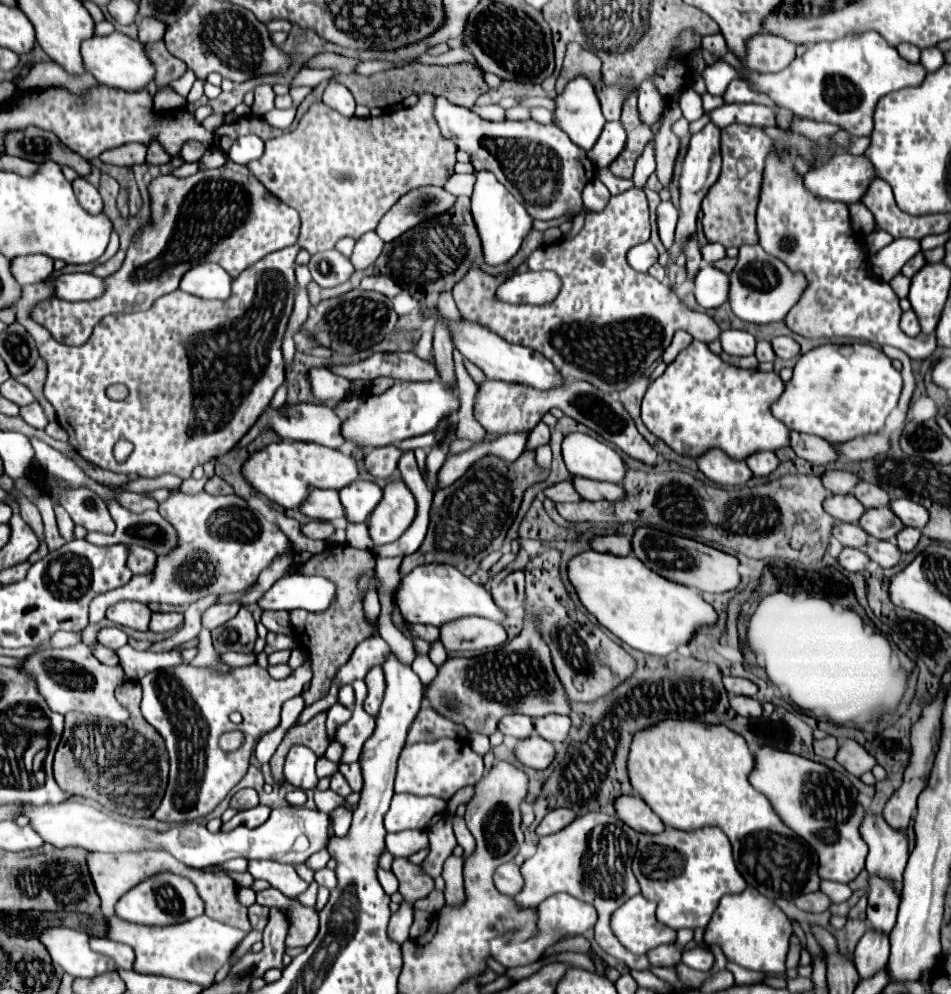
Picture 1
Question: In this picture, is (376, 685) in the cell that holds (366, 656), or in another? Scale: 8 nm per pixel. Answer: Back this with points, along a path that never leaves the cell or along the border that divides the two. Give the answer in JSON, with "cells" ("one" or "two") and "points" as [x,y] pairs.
{"cells":"two","points":[[364,679],[364,676],[368,673],[368,670],[372,669],[372,666],[381,665]]}

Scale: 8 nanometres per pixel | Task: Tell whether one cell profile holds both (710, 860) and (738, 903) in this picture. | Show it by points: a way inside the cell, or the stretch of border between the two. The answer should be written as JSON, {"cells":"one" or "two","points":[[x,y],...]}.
{"cells":"two","points":[[705,929],[705,927],[708,927],[716,908],[719,906],[720,900],[725,895],[743,892],[747,885]]}

